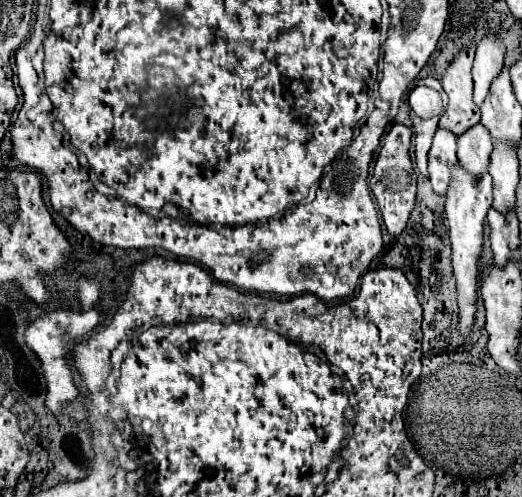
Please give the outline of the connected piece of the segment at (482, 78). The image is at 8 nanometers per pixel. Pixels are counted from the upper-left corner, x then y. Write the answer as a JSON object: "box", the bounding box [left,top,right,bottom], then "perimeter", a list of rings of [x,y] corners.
{"box":[472,36,504,106],"perimeter":[[[488,36],[478,44],[472,68],[476,106],[480,106],[488,96],[490,84],[496,80],[496,76],[502,70],[502,60],[504,60],[504,46],[496,36]]]}

